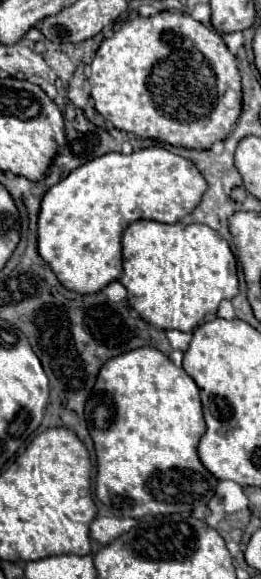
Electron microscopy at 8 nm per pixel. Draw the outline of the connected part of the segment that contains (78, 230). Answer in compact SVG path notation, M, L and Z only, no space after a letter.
M145 148L133 154L109 152L85 166L73 170L67 178L57 182L47 190L41 202L39 220L37 220L37 250L49 268L57 274L57 280L77 294L95 294L107 284L119 280L123 272L121 258L121 234L123 230L137 220L155 220L155 222L179 222L189 214L201 200L207 190L205 178L199 170L185 158L171 154L165 148Z

